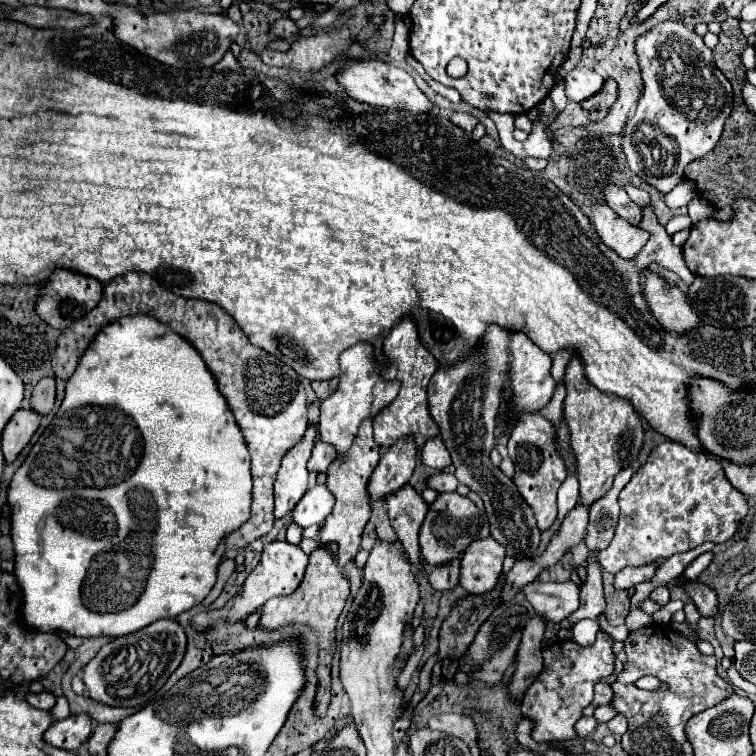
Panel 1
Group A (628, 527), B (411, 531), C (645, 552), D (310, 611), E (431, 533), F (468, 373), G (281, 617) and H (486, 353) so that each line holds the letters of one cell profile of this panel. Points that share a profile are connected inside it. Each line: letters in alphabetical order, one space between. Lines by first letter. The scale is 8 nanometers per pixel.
A C
B
D G
E
F H

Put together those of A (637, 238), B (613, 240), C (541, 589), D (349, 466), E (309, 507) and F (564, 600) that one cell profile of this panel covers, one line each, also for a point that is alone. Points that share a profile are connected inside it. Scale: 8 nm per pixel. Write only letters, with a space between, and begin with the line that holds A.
A B
C F
D
E

